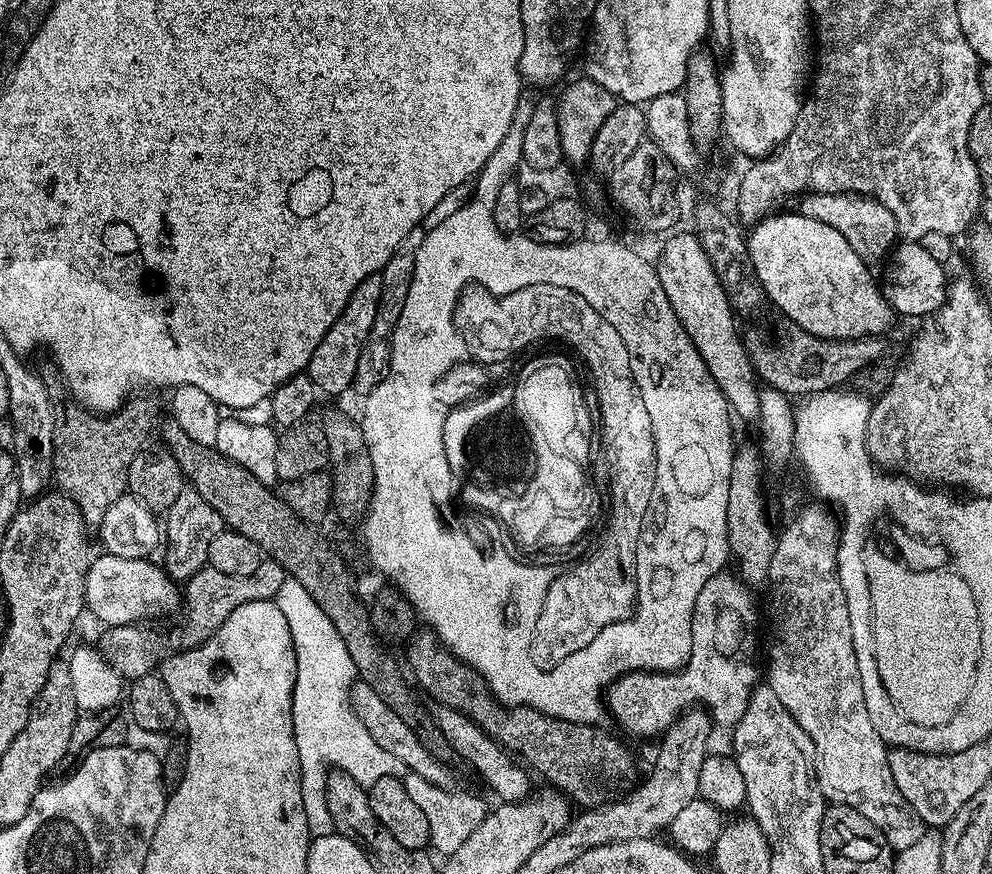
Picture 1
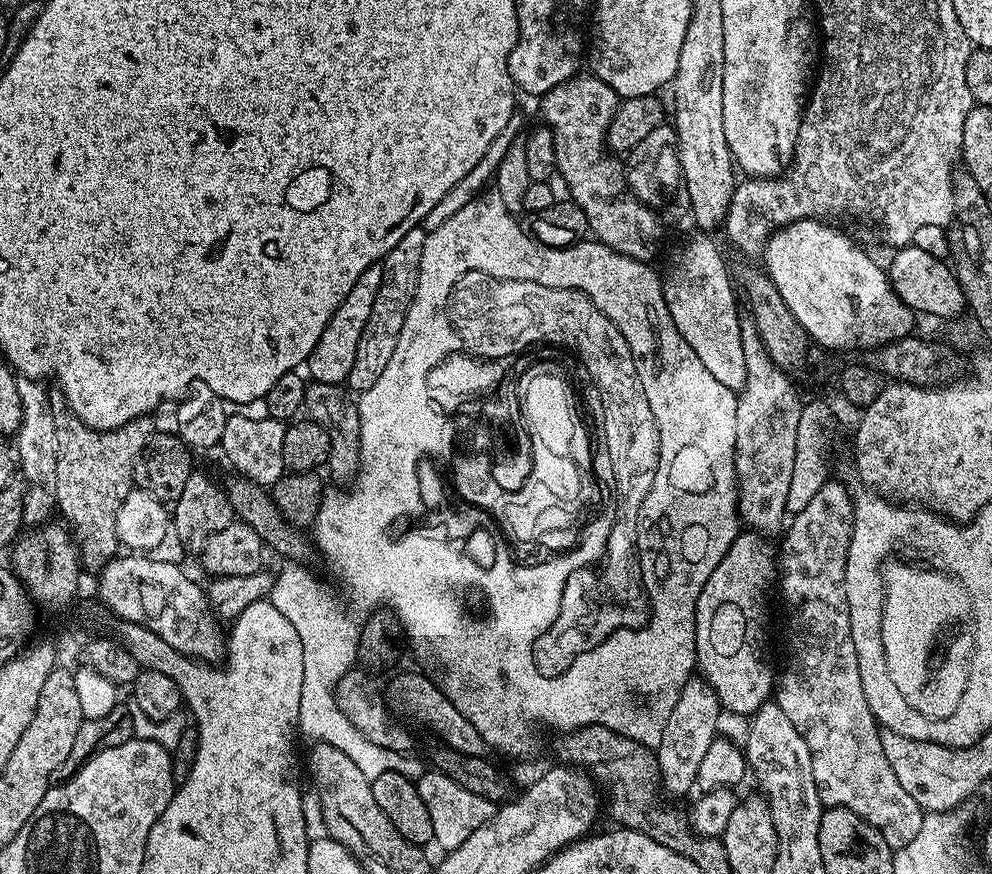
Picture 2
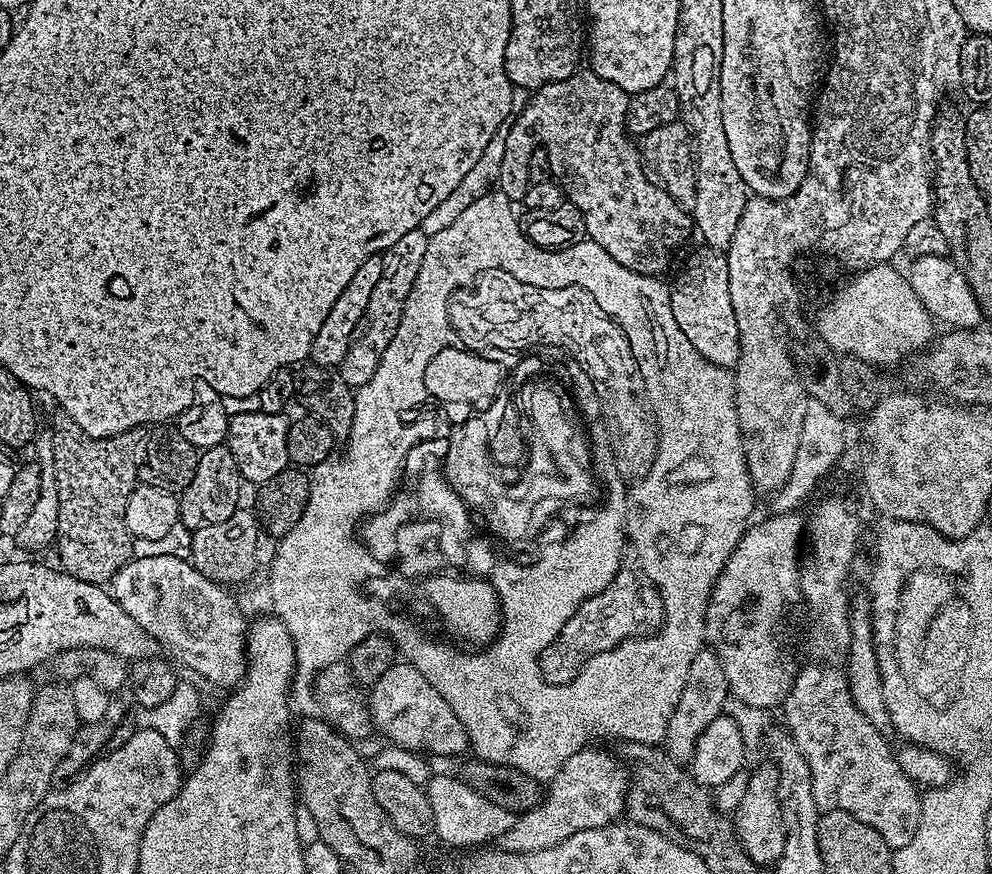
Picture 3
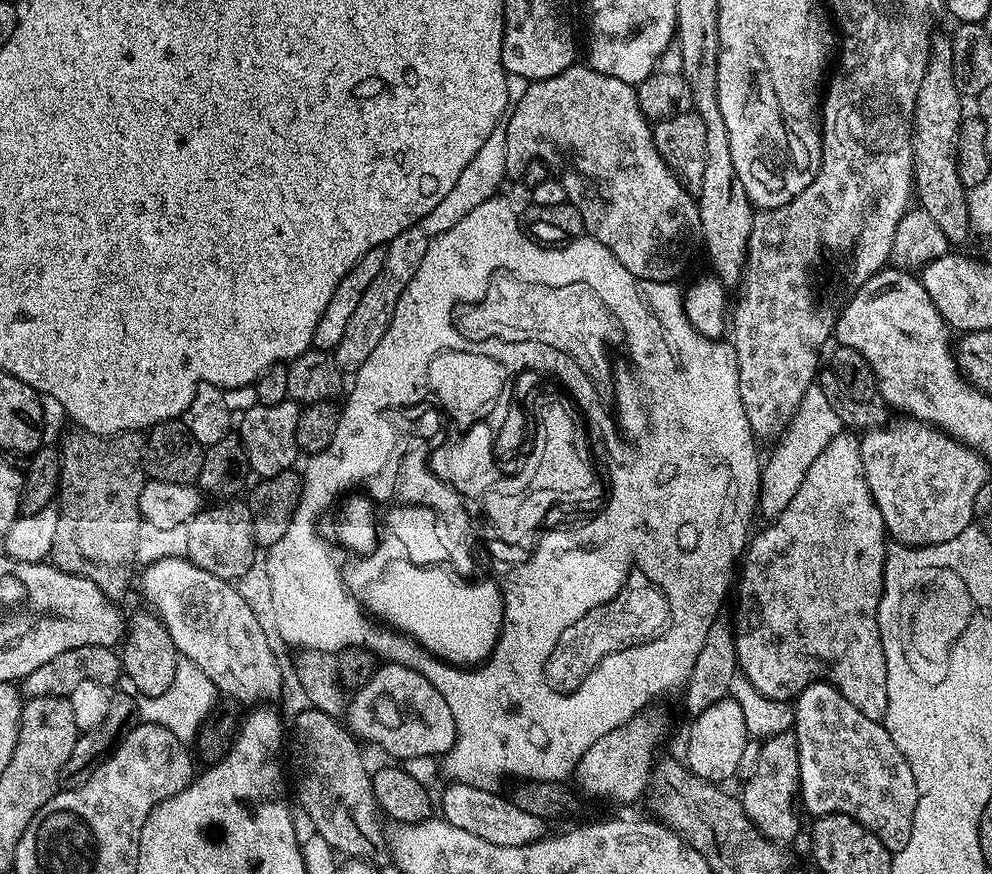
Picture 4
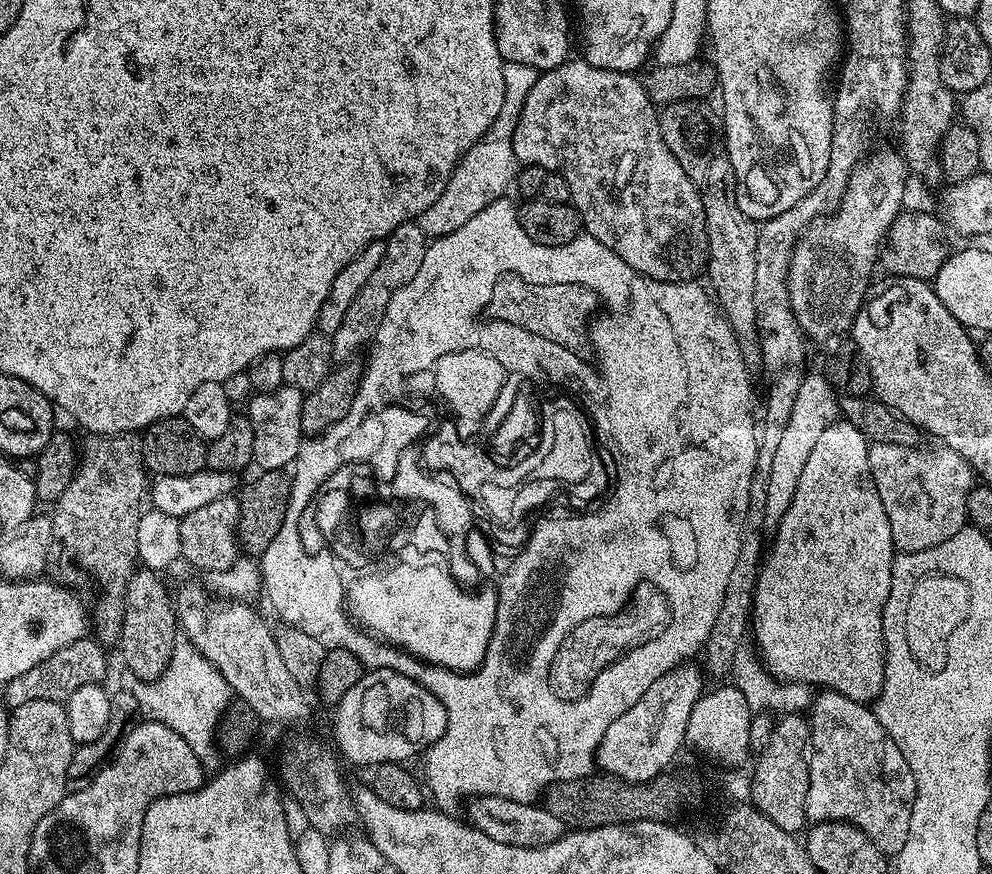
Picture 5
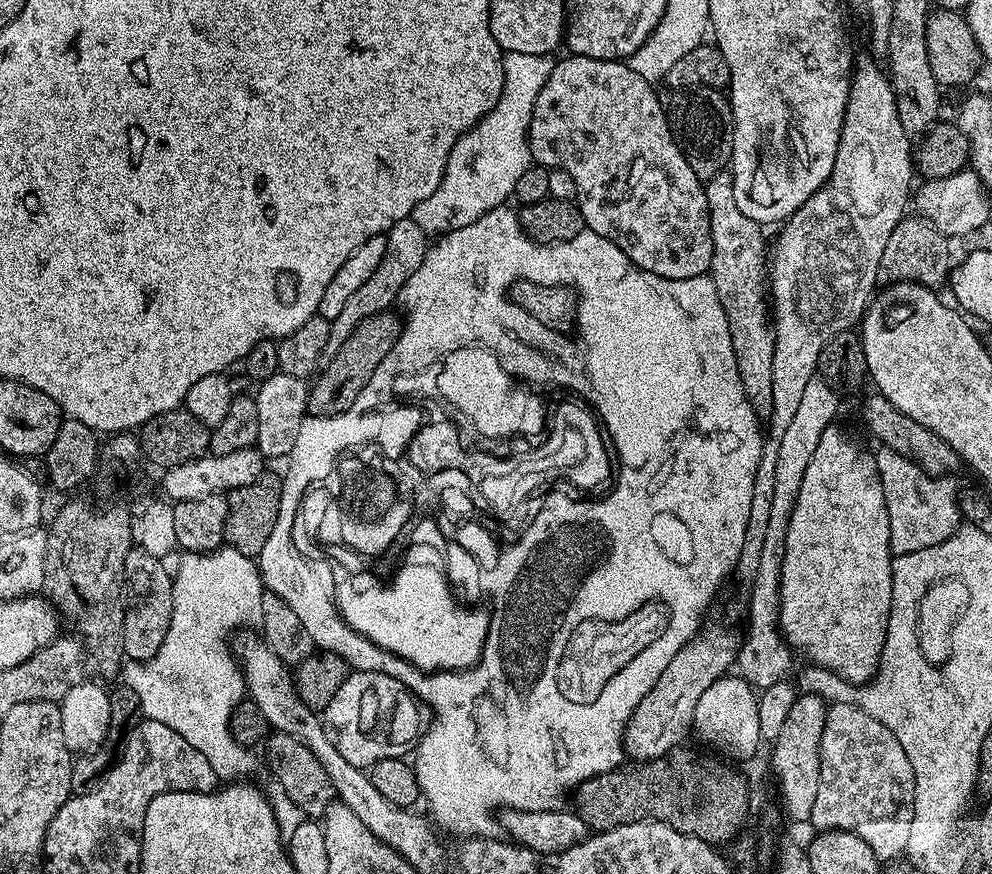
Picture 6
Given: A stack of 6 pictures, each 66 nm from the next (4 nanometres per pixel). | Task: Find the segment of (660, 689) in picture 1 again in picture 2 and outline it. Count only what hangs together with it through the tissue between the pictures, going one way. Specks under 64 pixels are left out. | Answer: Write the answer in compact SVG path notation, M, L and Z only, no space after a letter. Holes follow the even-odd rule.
M741 531L730 550L726 550L722 562L714 566L714 574L706 578L706 586L702 586L702 594L698 594L696 603L696 663L699 671L703 679L714 686L723 711L747 717L769 703L774 692L774 672L772 676L771 666L764 661L760 639L764 636L764 591L768 588L768 580L777 579L778 552L764 540L767 539L759 532Z

